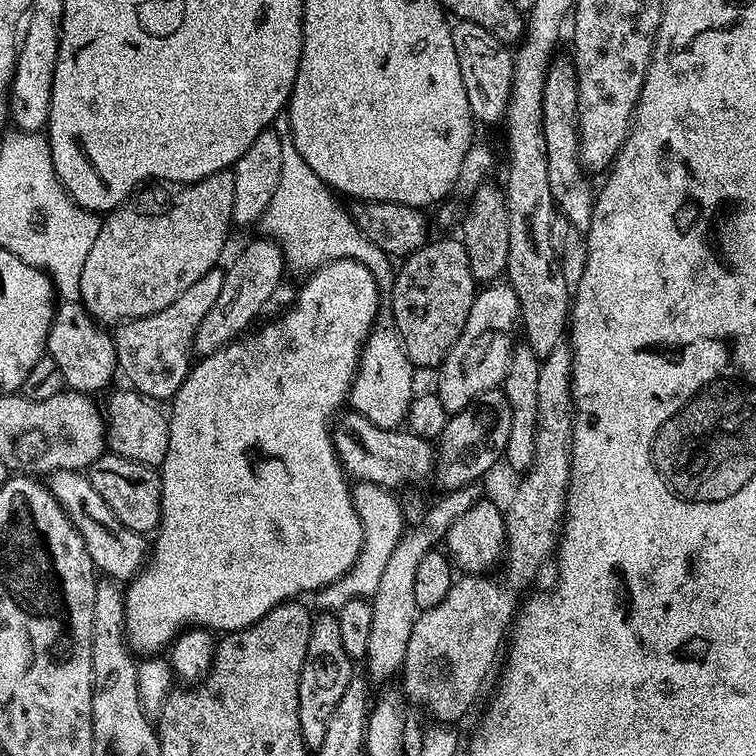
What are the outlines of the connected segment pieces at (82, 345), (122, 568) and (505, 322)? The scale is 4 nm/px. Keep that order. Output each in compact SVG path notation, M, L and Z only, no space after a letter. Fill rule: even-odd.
M64 302L55 309L48 331L47 355L58 362L62 378L71 391L85 394L103 393L112 375L117 375L116 341L79 302ZM61 307L61 308L60 308ZM105 387L105 388L104 388ZM104 388L104 389L103 389Z
M58 469L47 477L48 489L54 494L54 498L62 506L62 510L70 518L70 522L82 534L86 542L86 550L92 559L97 573L106 575L113 581L130 582L137 576L144 567L149 555L150 544L148 544L141 533L130 530L118 522L116 515L102 502L102 494L94 490L94 486L88 481L87 475L83 471Z
M492 282L477 291L470 306L470 318L466 318L466 326L458 342L454 342L440 364L440 377L434 385L436 397L449 414L461 412L463 408L470 406L470 402L474 402L474 398L478 398L478 394L486 394L486 390L503 385L519 324L518 294L514 294L514 290L506 282Z

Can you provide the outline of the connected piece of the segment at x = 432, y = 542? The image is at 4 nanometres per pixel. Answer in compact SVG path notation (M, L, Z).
M479 483L467 484L464 488L453 488L445 491L424 512L424 517L416 525L405 527L400 535L400 541L394 546L394 554L390 554L386 562L386 570L382 570L382 582L378 582L378 590L370 598L374 623L370 629L370 646L366 657L368 664L369 681L388 680L392 675L399 673L404 666L406 658L406 645L410 642L410 630L414 630L414 622L418 615L418 609L414 602L414 578L418 578L418 562L427 552L433 551L436 544L447 537L450 526L470 506L474 506L482 498Z

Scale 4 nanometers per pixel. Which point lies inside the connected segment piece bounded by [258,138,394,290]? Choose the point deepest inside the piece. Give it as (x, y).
(312, 228)

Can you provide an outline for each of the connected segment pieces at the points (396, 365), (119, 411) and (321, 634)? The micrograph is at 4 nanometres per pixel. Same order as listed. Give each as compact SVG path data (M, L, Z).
M381 311L368 340L360 349L360 364L356 367L350 393L351 411L362 414L379 428L400 428L407 421L408 407L412 405L412 372L414 365L406 354L391 311Z
M123 386L117 392L109 391L108 408L106 404L106 444L115 455L137 460L147 468L159 469L166 458L170 446L168 416L159 403L148 399L141 392Z
M317 615L312 622L312 633L306 650L306 662L302 662L302 678L298 682L298 722L302 726L302 738L309 750L317 750L326 739L330 718L342 698L346 686L354 678L354 661L342 646L342 634L338 631L335 615Z

